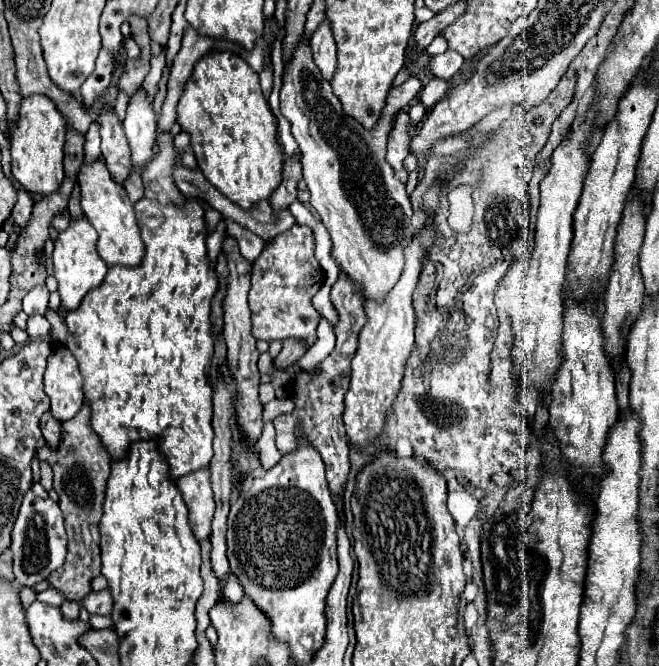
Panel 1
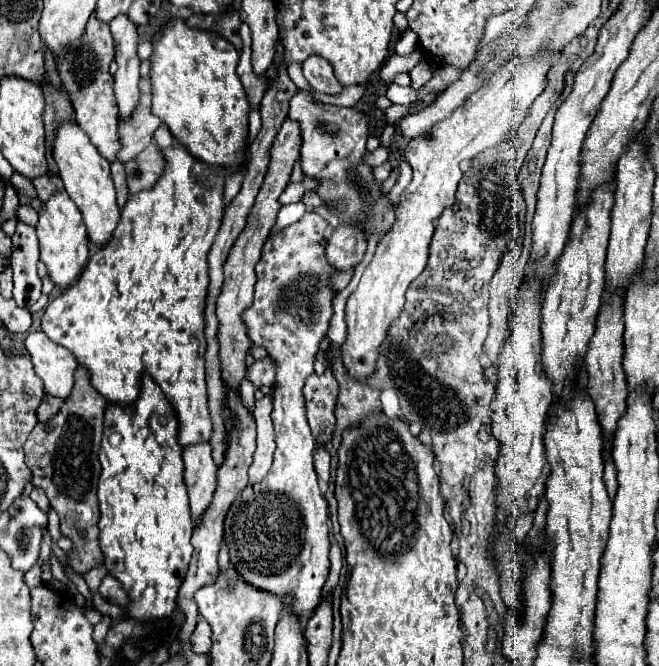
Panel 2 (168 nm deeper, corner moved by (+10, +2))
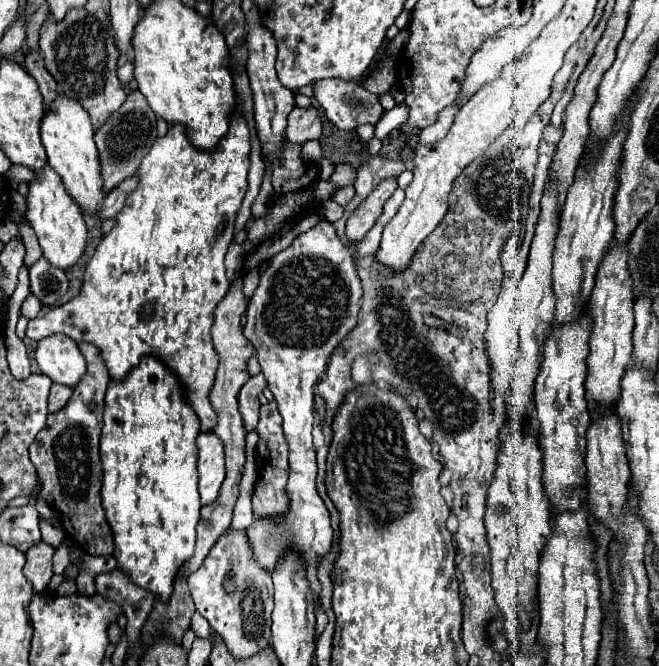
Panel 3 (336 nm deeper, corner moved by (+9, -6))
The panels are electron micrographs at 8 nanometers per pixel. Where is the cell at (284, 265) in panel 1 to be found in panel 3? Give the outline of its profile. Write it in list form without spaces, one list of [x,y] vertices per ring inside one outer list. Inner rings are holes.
[[[328,220],[318,222],[308,232],[296,236],[294,242],[286,250],[274,254],[268,262],[268,268],[260,274],[260,284],[250,298],[244,336],[252,342],[256,350],[258,362],[262,366],[262,372],[270,384],[280,416],[284,420],[282,430],[288,442],[288,462],[290,462],[290,476],[288,476],[288,486],[286,486],[288,510],[274,520],[256,518],[246,528],[250,546],[254,546],[254,560],[266,572],[272,572],[276,568],[278,560],[282,560],[282,554],[288,554],[288,552],[298,554],[300,562],[308,568],[308,566],[318,566],[332,550],[334,532],[330,526],[330,514],[316,490],[316,452],[312,446],[312,428],[316,420],[314,420],[312,386],[320,380],[320,374],[324,372],[330,354],[344,340],[344,336],[356,326],[360,298],[362,298],[362,286],[354,268],[352,252],[348,250],[346,244],[340,242],[334,226]]]

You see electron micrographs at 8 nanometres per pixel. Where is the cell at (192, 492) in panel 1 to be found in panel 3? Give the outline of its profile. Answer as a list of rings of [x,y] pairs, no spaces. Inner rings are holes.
[[[198,434],[198,492],[202,506],[208,506],[218,498],[218,490],[224,482],[224,448],[216,434]]]

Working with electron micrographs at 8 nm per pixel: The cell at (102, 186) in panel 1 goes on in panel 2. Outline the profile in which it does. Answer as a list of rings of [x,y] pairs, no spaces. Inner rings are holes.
[[[75,120],[61,122],[57,126],[55,142],[53,142],[53,160],[59,168],[59,176],[65,184],[69,198],[77,204],[77,208],[83,214],[83,222],[87,226],[87,234],[91,242],[105,246],[109,236],[117,228],[121,216],[121,210],[117,208],[115,202],[115,186],[109,172],[111,162],[99,154],[99,150],[93,146],[89,136],[81,130],[81,126]]]

